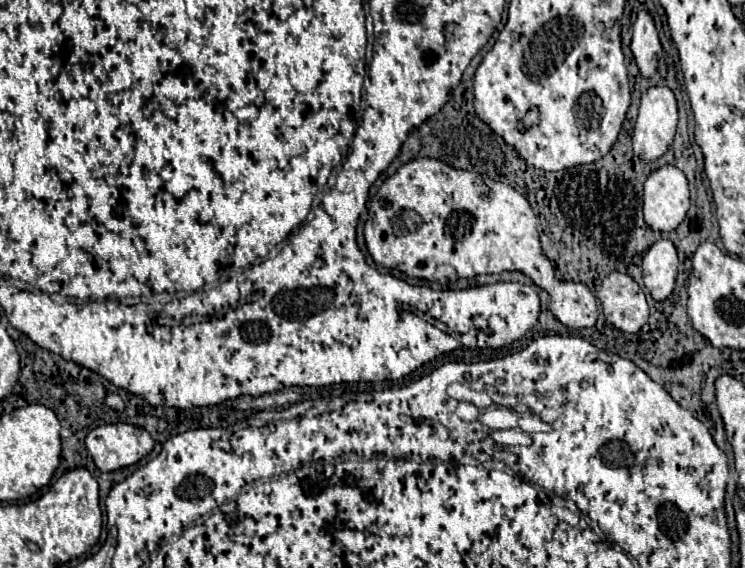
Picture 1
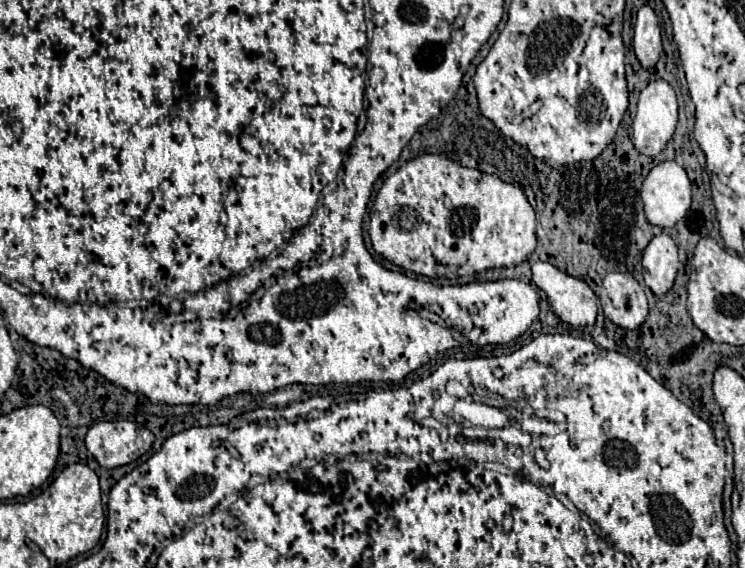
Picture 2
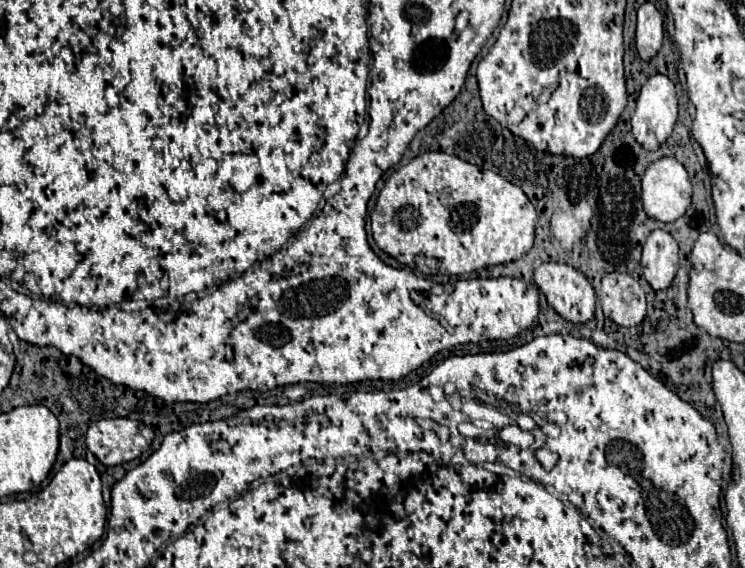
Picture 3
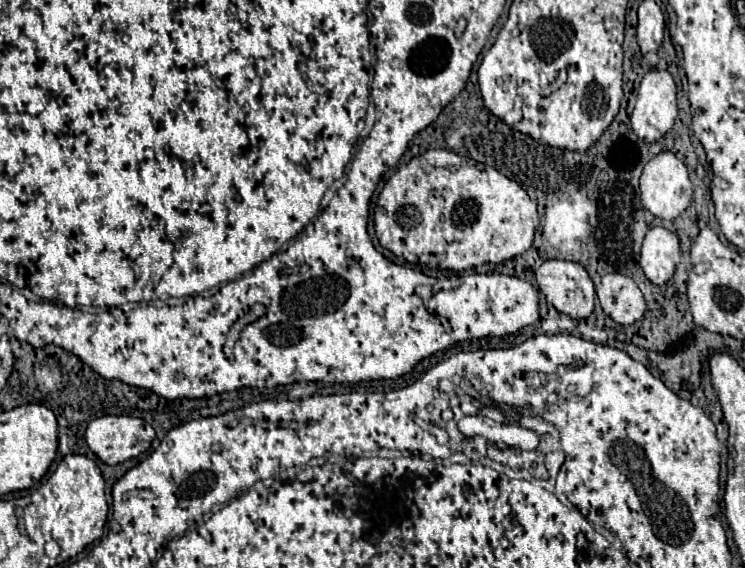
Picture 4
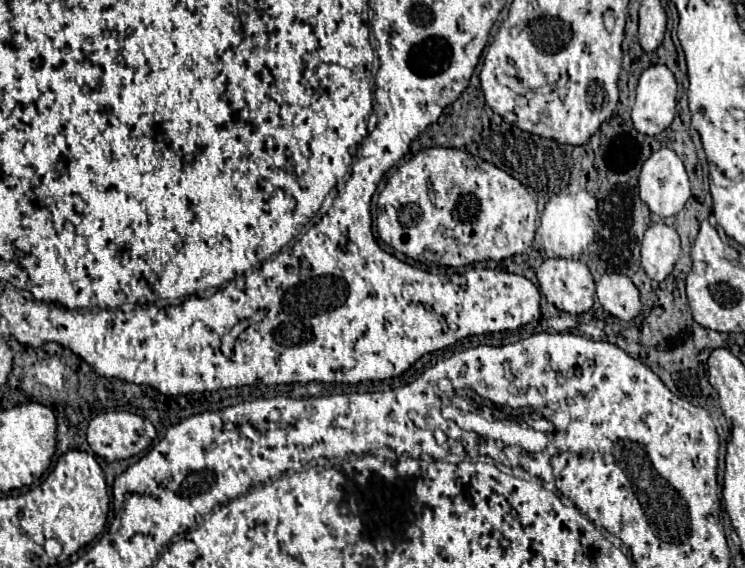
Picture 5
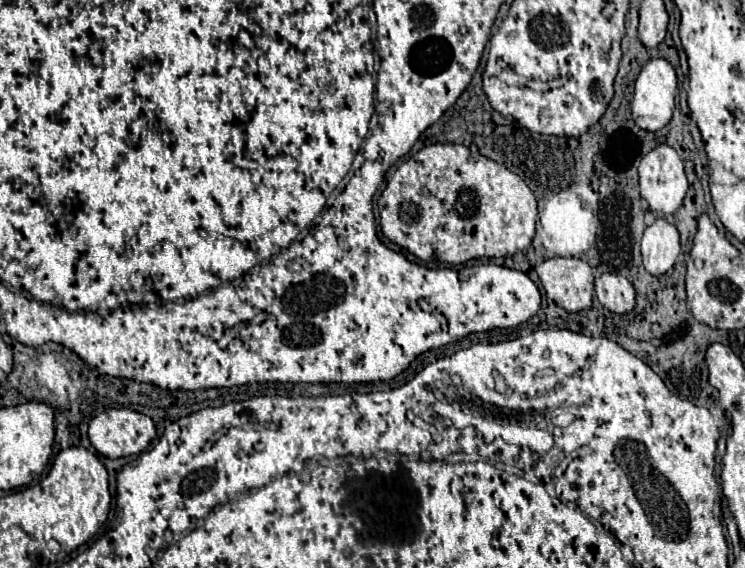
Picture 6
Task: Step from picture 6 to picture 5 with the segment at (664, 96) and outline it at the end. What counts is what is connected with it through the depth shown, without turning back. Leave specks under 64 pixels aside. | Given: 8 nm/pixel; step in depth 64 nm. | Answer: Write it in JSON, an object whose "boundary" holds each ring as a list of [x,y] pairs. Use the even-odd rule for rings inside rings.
{"boundary":[[[652,64],[642,72],[632,108],[632,122],[638,132],[656,136],[670,126],[676,114],[676,86],[666,64]]]}

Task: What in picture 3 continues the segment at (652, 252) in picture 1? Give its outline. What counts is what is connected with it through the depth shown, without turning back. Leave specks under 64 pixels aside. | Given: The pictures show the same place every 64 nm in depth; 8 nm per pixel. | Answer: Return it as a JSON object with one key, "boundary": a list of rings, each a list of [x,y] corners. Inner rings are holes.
{"boundary":[[[654,230],[642,248],[642,272],[654,290],[670,286],[678,270],[678,244],[666,230]]]}

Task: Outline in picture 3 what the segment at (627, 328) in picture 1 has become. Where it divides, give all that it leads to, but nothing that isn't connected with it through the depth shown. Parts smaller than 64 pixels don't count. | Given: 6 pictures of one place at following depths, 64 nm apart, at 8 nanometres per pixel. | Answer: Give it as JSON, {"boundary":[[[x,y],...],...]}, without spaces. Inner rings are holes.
{"boundary":[[[424,152],[398,168],[380,190],[376,208],[370,214],[372,236],[380,250],[396,258],[400,264],[434,274],[434,258],[442,272],[464,274],[484,266],[504,264],[520,258],[534,244],[534,228],[538,214],[528,196],[516,184],[478,168],[458,156],[446,152]],[[552,262],[547,267],[536,268],[536,272],[534,283],[562,318],[574,324],[582,324],[594,316],[596,294],[592,284],[580,270]],[[606,274],[598,292],[602,312],[620,326],[636,326],[646,316],[646,296],[630,274]]]}

